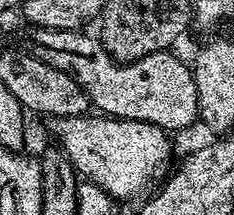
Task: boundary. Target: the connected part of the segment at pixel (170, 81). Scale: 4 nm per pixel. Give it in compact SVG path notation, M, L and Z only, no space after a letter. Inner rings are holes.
M39 27L32 33L32 54L51 65L54 72L72 75L100 114L114 119L142 119L170 133L198 122L199 93L194 68L173 55L172 50L156 51L130 63L119 63L105 52L100 38L93 36L92 39L84 30L52 31Z

